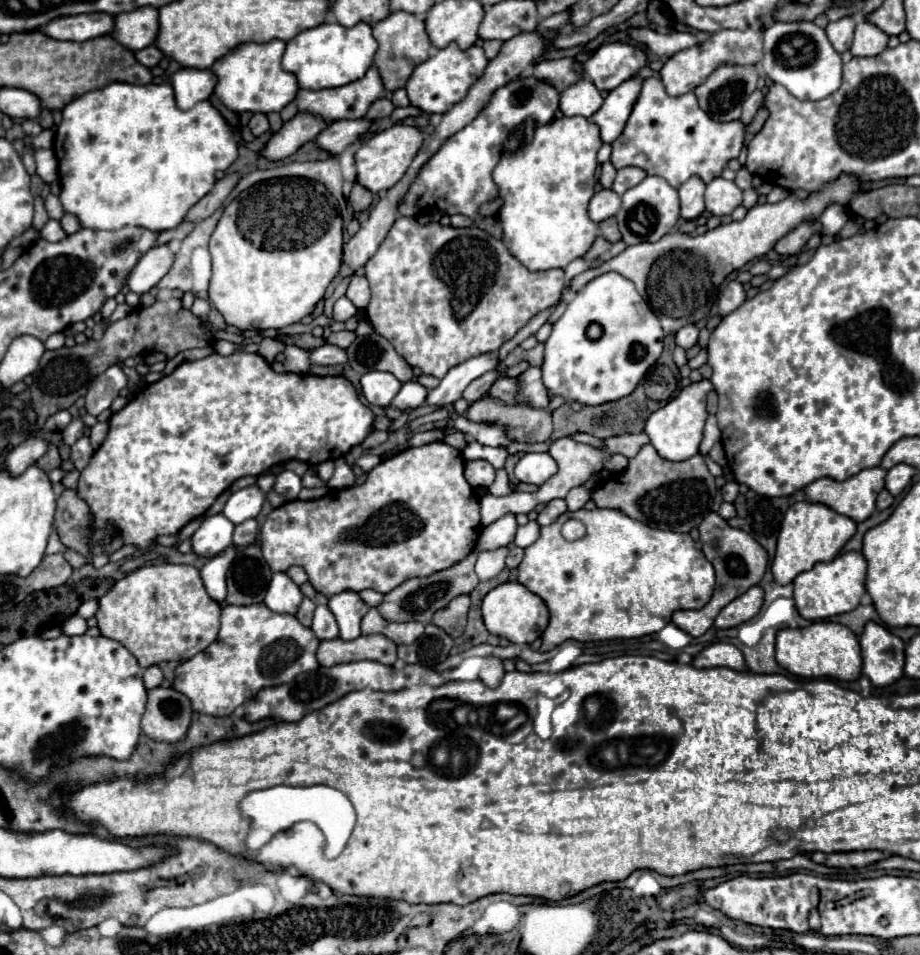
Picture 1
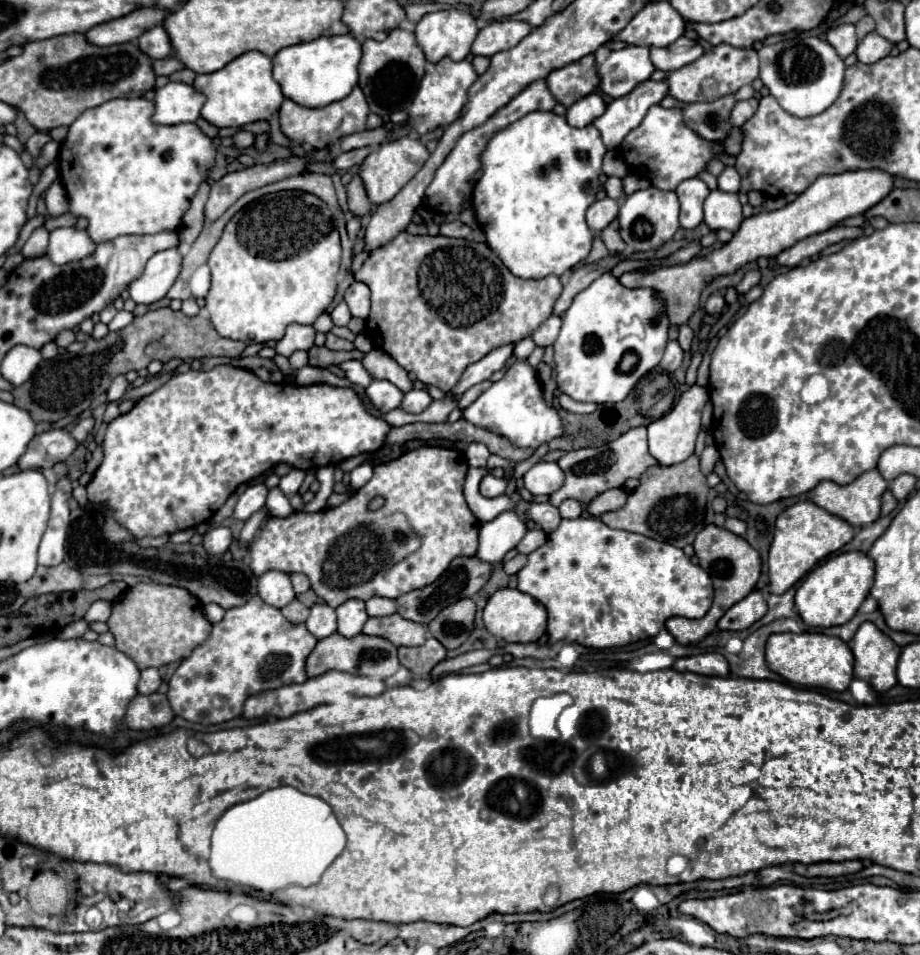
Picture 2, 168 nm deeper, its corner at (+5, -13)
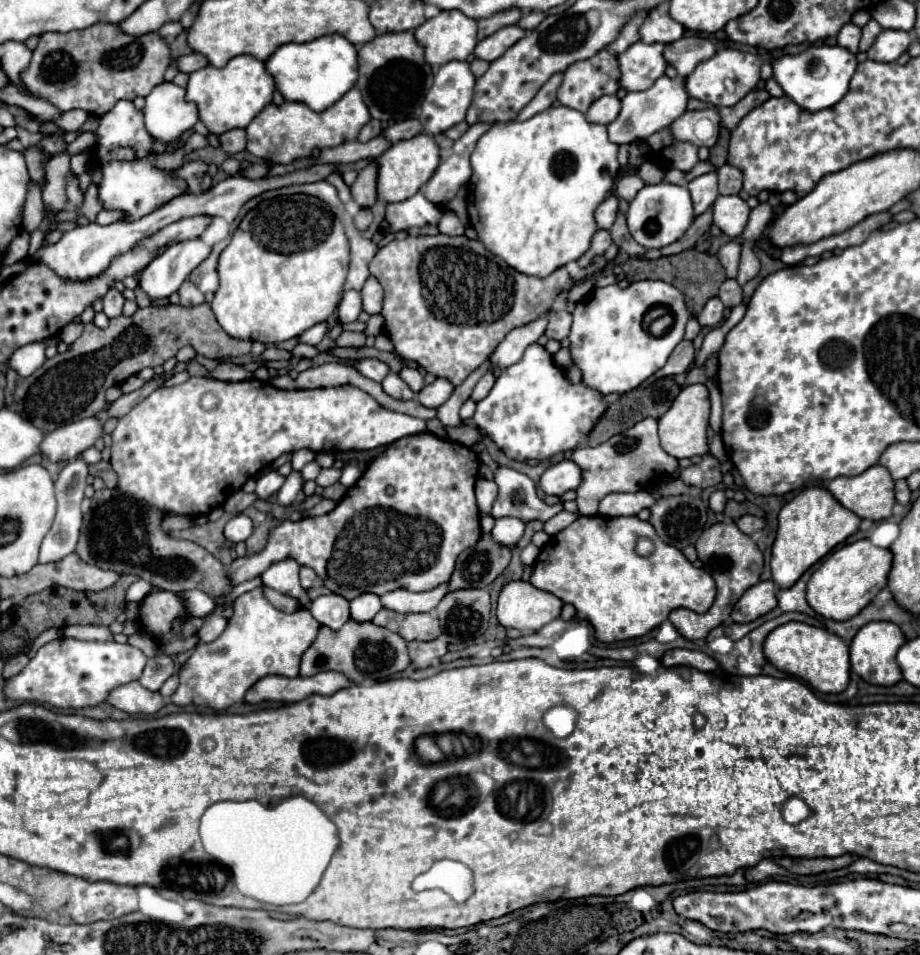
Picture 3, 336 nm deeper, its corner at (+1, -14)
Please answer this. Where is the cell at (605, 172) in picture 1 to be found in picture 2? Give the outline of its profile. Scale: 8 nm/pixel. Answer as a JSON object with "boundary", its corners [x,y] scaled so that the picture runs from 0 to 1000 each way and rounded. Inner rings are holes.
{"boundary":[[[662,185],[658,192],[658,200],[664,208],[668,210],[677,210],[679,208],[679,200],[677,200],[677,190],[673,185]]]}

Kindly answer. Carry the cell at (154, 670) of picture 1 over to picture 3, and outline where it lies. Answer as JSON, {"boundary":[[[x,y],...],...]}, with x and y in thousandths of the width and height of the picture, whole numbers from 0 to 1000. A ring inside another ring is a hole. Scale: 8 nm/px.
{"boundary":[[[168,687],[160,691],[160,697],[155,702],[155,708],[151,710],[151,716],[158,718],[160,723],[171,725],[188,704],[190,704],[190,695],[184,687]]]}

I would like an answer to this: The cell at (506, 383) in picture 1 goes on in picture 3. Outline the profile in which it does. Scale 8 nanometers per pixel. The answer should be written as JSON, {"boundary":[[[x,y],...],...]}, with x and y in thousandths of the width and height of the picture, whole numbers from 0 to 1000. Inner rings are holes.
{"boundary":[[[577,360],[562,381],[545,390],[538,402],[540,404],[532,410],[532,415],[518,421],[514,442],[549,473],[549,477],[558,482],[595,482],[605,473],[623,471],[638,459],[645,444],[658,431],[655,413],[649,413],[649,408],[640,408],[636,402],[618,402],[614,390],[601,381],[599,371],[586,360]]]}

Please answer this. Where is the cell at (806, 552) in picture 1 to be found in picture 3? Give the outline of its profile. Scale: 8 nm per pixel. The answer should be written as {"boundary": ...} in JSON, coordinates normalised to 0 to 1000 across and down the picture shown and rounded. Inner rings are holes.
{"boundary":[[[875,511],[860,526],[855,526],[847,536],[845,563],[840,568],[838,599],[840,609],[855,618],[860,616],[871,601],[899,582],[908,572],[916,570],[925,559],[934,555],[936,542],[925,534],[916,532],[897,511]]]}

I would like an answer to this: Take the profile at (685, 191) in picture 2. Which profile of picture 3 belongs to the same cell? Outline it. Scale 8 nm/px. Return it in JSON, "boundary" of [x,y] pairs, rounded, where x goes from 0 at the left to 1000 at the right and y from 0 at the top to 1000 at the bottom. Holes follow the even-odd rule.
{"boundary":[[[773,180],[773,182],[764,182],[764,184],[755,186],[755,188],[751,188],[747,193],[747,199],[751,201],[755,226],[764,224],[766,220],[773,218],[773,214],[782,205],[782,201],[779,201],[779,182]]]}

